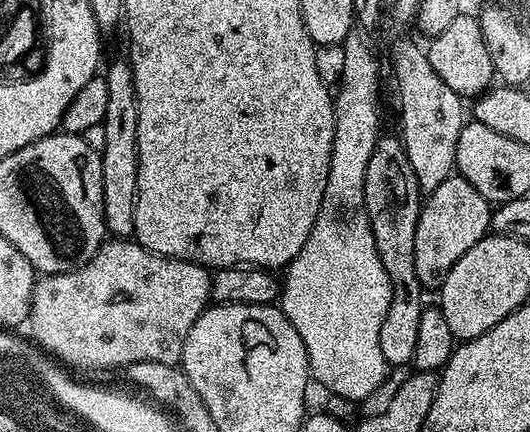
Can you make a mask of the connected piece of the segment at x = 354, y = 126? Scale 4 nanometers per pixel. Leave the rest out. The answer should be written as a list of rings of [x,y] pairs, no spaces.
[[[350,33],[341,45],[345,57],[344,72],[332,94],[334,99],[334,139],[332,140],[332,156],[328,168],[328,184],[322,197],[322,210],[316,216],[316,224],[312,224],[312,232],[308,232],[308,240],[304,240],[304,248],[300,248],[298,255],[290,261],[289,266],[285,267],[286,282],[284,278],[280,286],[282,315],[290,321],[292,326],[296,328],[296,332],[300,333],[300,338],[304,340],[306,355],[309,356],[310,360],[311,377],[316,382],[318,380],[330,394],[340,395],[353,402],[360,402],[360,400],[372,395],[383,384],[387,374],[390,373],[388,362],[380,350],[379,336],[384,323],[384,315],[388,313],[388,304],[392,300],[392,284],[388,272],[384,272],[384,264],[380,264],[380,256],[376,252],[376,240],[372,236],[370,218],[366,215],[364,196],[362,195],[364,192],[364,176],[368,173],[368,160],[372,160],[372,152],[380,137],[380,129],[378,130],[378,58],[374,55],[373,48],[366,43],[365,36],[358,33]]]

